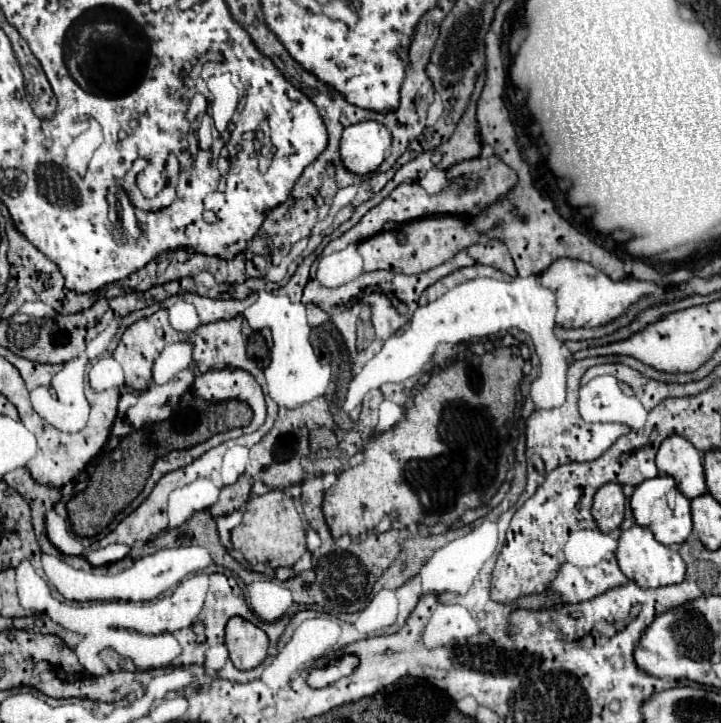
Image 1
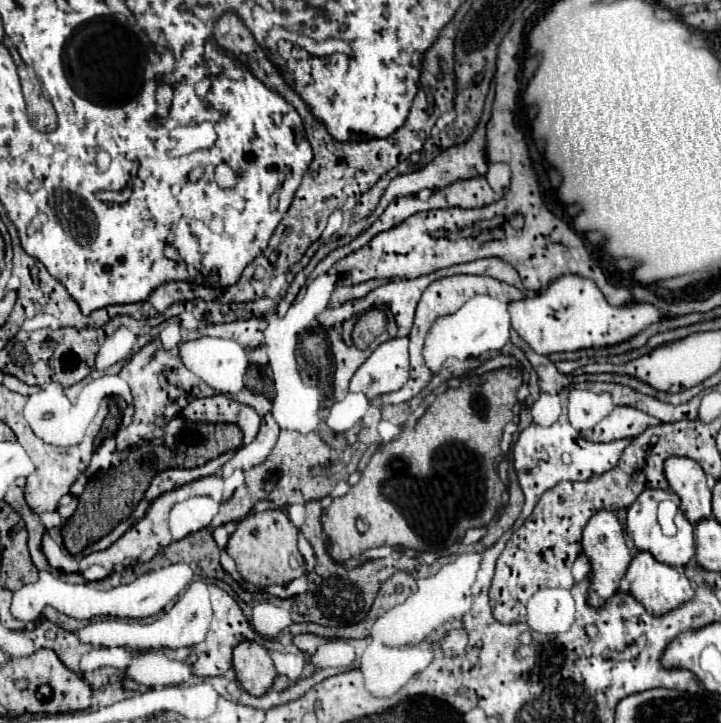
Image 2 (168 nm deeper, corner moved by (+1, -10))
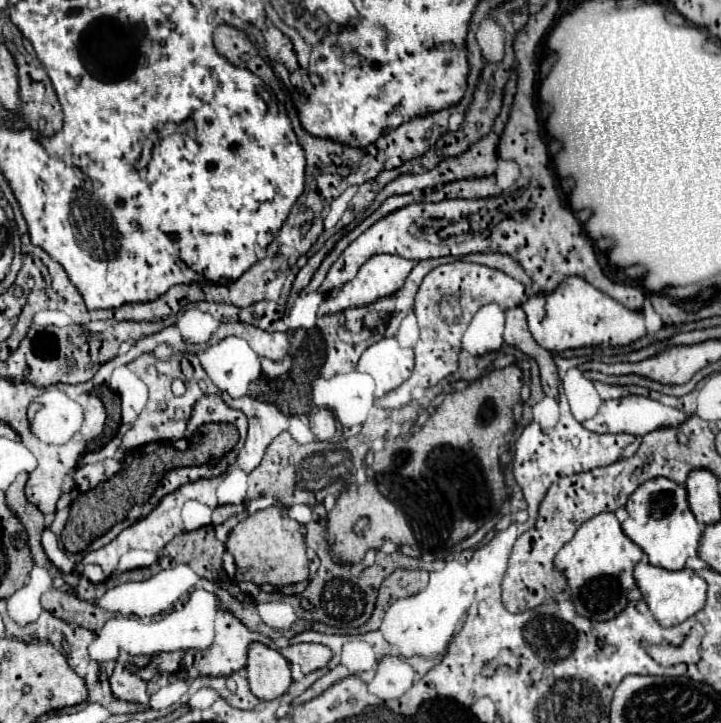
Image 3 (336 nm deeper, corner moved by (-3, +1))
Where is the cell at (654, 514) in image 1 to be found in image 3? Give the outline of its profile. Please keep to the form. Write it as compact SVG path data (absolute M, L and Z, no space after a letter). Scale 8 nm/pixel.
M666 478L646 480L630 496L626 510L628 520L622 522L622 530L632 542L636 542L644 550L650 564L666 570L678 570L684 568L688 558L696 556L704 526L690 512L686 502L686 488L682 484Z

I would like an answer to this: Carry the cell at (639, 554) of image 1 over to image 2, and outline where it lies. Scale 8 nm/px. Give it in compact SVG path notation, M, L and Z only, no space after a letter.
M646 551L636 553L636 557L632 559L632 563L626 571L626 581L630 583L632 597L638 599L638 603L642 603L646 607L646 611L650 611L652 615L666 615L666 613L678 609L682 603L686 603L694 597L694 589L690 587L690 581L688 581L682 567L676 569L676 567L658 563Z

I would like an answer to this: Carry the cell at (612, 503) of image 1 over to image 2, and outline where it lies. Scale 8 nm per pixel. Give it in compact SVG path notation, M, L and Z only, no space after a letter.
M598 511L586 525L584 535L582 535L582 555L586 555L590 559L590 595L588 595L588 603L592 607L602 607L602 603L606 603L606 599L610 599L610 595L614 595L620 587L620 581L630 565L632 553L626 547L626 537L624 531L616 519L614 511Z

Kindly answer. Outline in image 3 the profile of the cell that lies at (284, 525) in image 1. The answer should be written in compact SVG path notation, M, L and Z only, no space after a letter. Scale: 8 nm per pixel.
M282 504L258 510L240 520L228 536L226 550L234 556L240 578L254 584L268 582L272 586L284 586L308 580L308 558L304 538L300 536L300 524L288 516L288 508Z

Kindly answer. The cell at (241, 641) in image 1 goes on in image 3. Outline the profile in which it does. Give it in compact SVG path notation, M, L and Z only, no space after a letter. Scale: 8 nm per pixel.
M252 642L248 648L246 672L250 690L260 700L274 700L282 696L292 682L288 660L260 642Z

